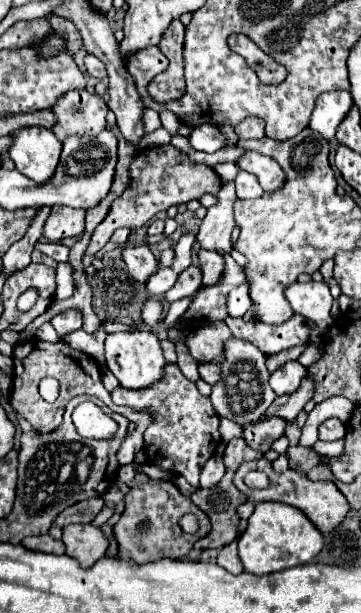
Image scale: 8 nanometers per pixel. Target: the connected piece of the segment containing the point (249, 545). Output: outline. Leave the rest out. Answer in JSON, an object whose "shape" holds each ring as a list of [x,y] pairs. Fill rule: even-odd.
{"shape":[[[260,502],[248,520],[246,532],[238,538],[238,552],[244,570],[250,574],[272,574],[278,570],[308,564],[324,546],[318,528],[304,512],[280,502]]]}

